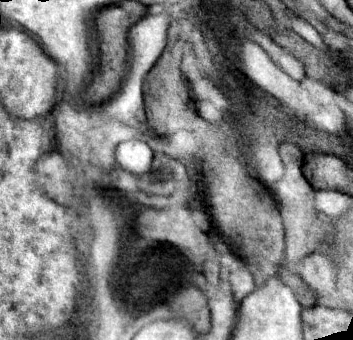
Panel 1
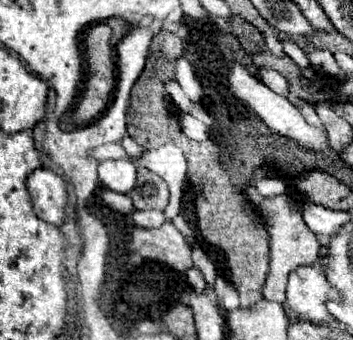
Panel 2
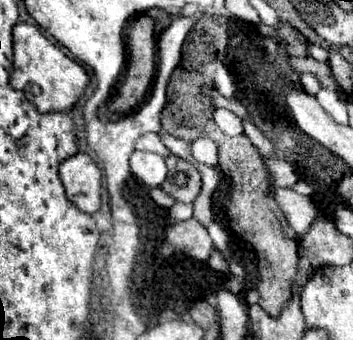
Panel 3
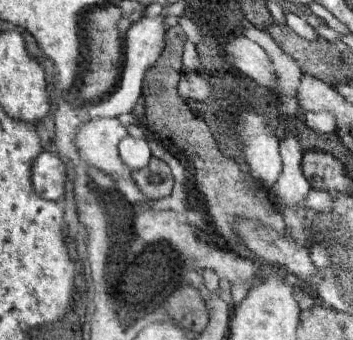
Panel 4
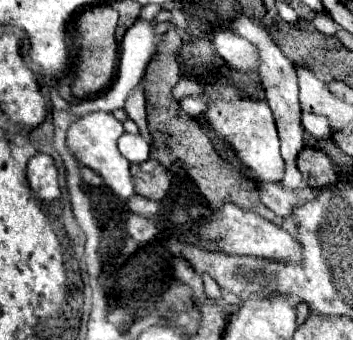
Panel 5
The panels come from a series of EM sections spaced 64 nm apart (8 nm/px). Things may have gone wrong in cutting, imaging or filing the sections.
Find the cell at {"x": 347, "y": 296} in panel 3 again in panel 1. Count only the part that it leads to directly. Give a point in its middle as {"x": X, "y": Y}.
{"x": 320, "y": 274}

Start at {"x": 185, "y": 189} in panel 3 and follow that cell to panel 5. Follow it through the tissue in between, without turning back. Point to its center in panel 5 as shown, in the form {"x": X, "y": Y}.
{"x": 153, "y": 180}

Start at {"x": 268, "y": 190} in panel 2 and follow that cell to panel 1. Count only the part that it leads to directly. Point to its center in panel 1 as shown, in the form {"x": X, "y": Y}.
{"x": 270, "y": 168}

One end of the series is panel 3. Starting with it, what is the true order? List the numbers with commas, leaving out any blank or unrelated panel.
3, 2, 1, 4, 5

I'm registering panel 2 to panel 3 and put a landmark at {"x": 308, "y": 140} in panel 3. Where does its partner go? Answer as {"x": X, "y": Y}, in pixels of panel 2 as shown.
{"x": 277, "y": 140}

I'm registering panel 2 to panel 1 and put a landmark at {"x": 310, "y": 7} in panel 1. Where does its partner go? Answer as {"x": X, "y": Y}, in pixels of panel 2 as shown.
{"x": 291, "y": 21}

